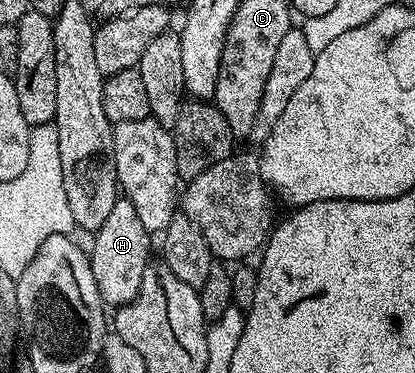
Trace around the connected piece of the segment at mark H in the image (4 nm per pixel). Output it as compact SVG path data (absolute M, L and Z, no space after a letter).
M119 198L112 206L112 211L104 221L104 226L100 226L100 230L93 233L92 240L94 240L94 245L89 245L88 255L92 266L92 278L96 278L96 290L100 290L103 304L114 310L121 308L124 304L130 304L132 298L140 294L140 282L144 282L144 270L152 263L152 256L150 256L152 233L144 226L144 222L140 222L132 202Z

